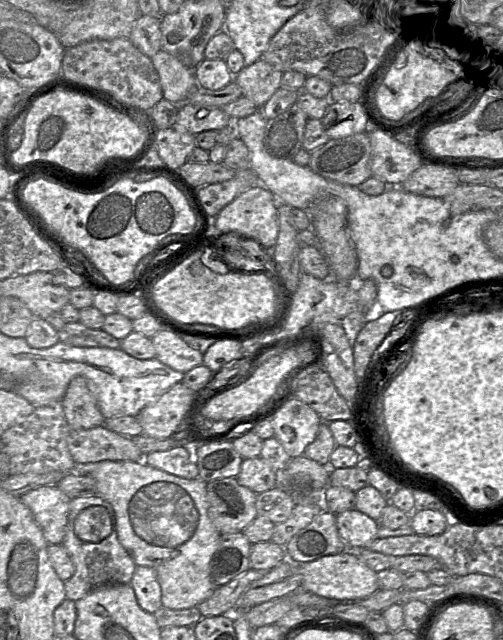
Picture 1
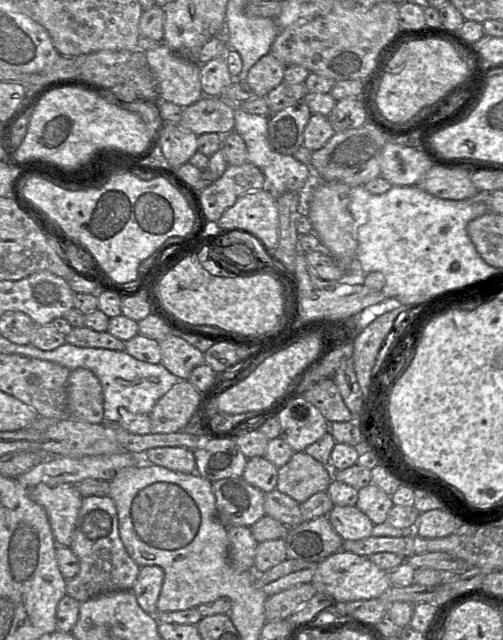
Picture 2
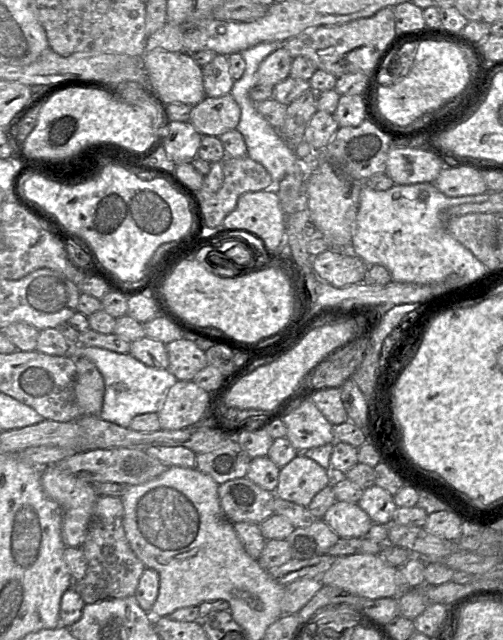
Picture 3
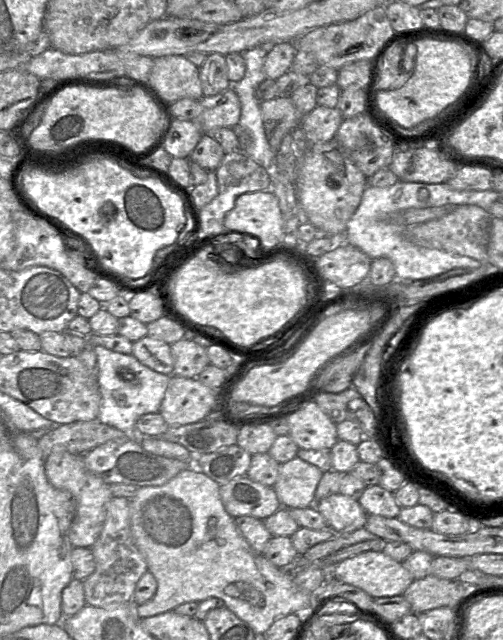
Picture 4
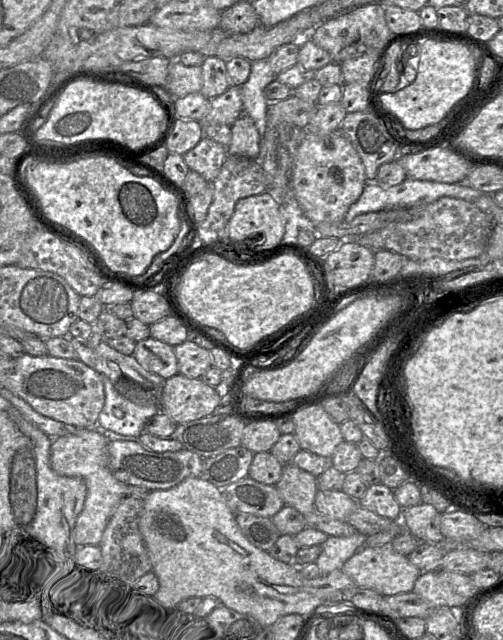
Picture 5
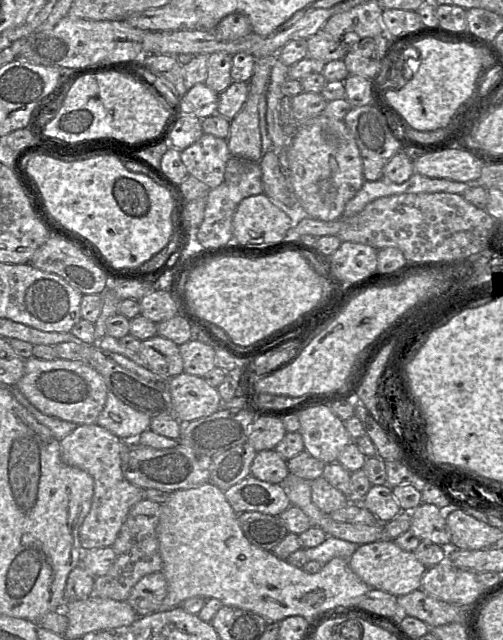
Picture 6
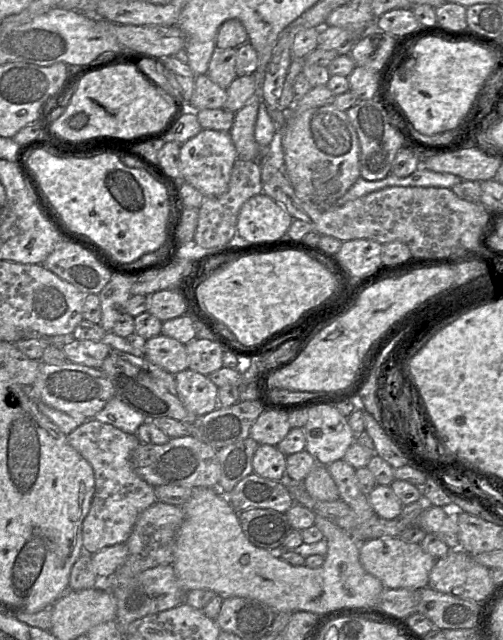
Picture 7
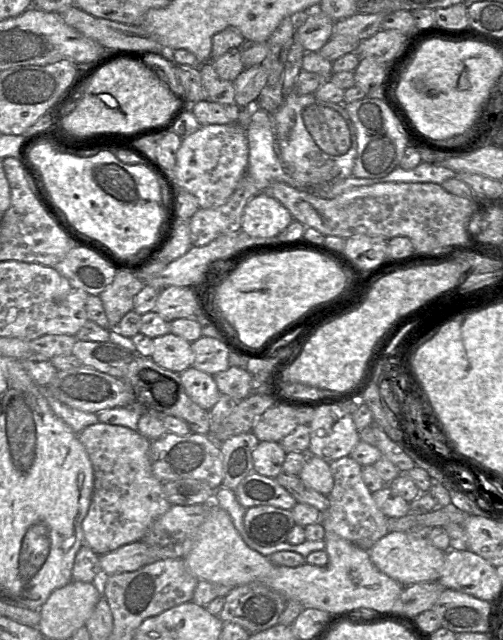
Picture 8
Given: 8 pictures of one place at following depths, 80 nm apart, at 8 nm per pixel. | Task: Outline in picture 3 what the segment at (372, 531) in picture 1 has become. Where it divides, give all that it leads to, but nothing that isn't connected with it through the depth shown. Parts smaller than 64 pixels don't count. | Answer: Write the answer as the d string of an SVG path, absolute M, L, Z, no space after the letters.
M336 501L322 519L342 538L364 537L372 526L368 514L357 503L345 501Z

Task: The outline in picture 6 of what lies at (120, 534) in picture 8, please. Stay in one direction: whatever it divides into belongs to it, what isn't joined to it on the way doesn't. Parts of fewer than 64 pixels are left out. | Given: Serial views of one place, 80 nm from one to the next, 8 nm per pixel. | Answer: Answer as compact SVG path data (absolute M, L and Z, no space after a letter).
M96 423L79 425L60 440L63 461L86 471L94 481L91 507L79 529L82 551L111 546L132 506L144 499L143 489L130 483L122 473L123 445L123 440Z

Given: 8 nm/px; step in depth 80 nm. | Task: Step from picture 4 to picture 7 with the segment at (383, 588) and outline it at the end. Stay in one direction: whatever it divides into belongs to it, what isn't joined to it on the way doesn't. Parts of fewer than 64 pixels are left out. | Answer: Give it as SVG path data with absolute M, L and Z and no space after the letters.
M380 537L359 543L359 559L362 567L378 578L385 588L411 590L427 587L429 574L436 558L425 552L420 543L408 543L399 537Z

